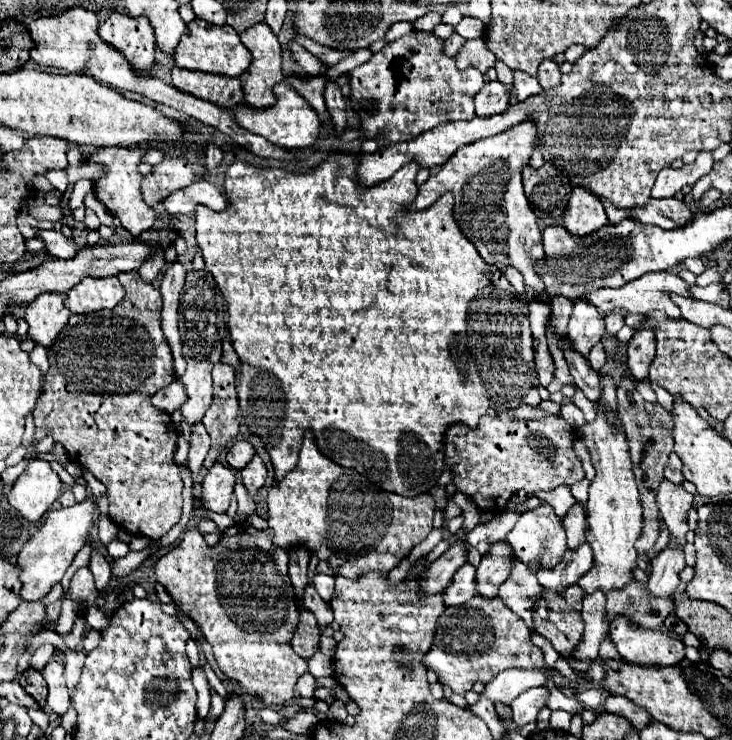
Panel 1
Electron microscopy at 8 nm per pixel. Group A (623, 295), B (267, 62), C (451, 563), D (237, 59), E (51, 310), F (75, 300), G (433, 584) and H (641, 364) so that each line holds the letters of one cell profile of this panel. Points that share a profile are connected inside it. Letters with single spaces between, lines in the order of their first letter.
A
B
C G
D
E
F
H

